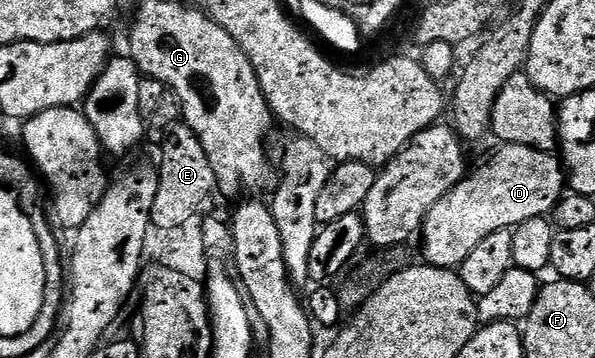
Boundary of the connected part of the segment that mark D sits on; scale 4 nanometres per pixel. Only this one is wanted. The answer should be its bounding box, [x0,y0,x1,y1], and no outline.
[424,144,566,269]

